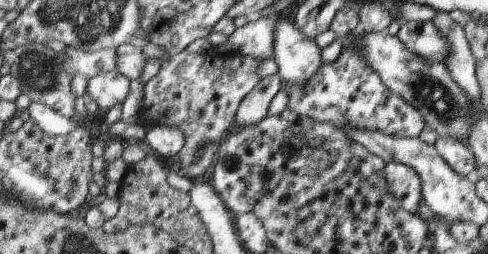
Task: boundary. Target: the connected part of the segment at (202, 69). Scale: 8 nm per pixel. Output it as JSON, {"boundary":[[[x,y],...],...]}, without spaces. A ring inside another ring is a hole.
{"boundary":[[[183,50],[173,56],[167,55],[156,73],[150,79],[143,81],[143,95],[138,114],[140,125],[145,128],[168,126],[169,128],[180,128],[185,132],[182,134],[183,146],[168,165],[190,181],[195,181],[206,173],[214,162],[221,140],[226,137],[233,127],[236,108],[244,99],[244,96],[259,82],[259,76],[257,76],[259,64],[261,64],[259,58],[241,56],[241,54],[235,54],[229,60],[221,60],[221,58],[213,56],[213,62],[211,62],[211,58],[207,62],[204,54],[190,53]]]}

